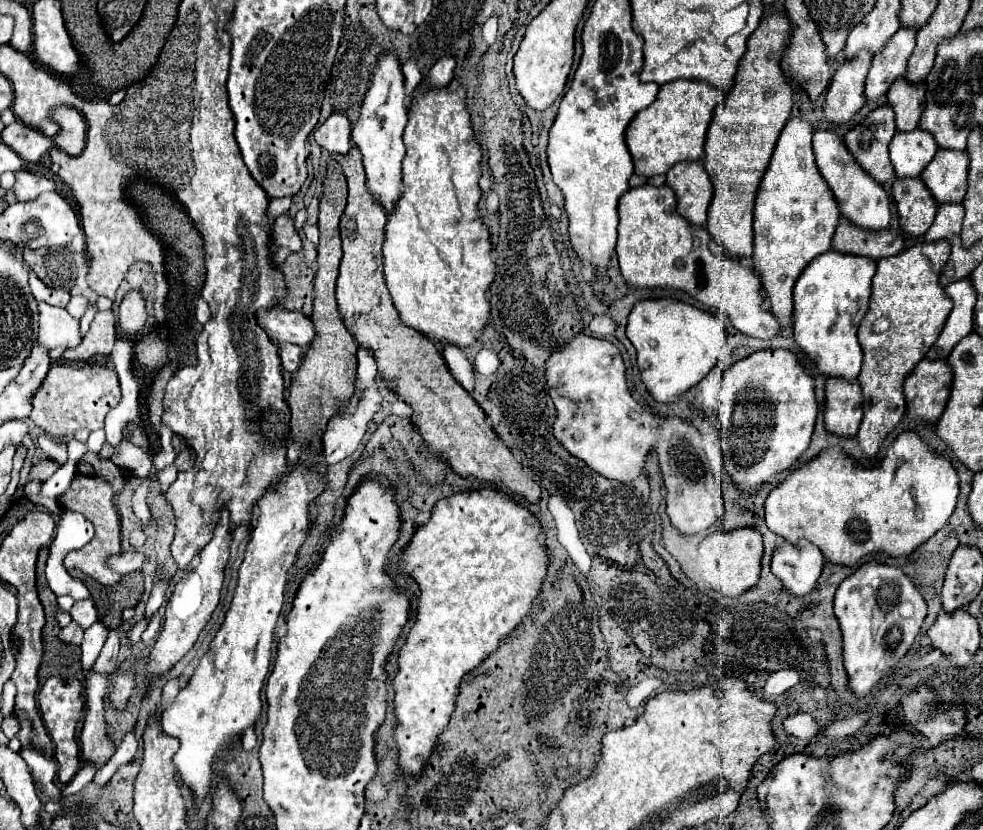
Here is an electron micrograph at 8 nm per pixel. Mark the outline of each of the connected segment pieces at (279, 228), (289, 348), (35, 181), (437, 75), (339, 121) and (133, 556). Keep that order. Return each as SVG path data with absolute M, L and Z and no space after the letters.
M283 214L271 222L271 244L277 248L291 248L293 252L301 250L301 238L293 228L293 220Z
M277 344L279 346L279 358L281 358L281 366L287 372L295 372L303 360L303 350L297 344Z
M19 170L19 172L15 172L15 184L11 190L19 202L29 202L43 192L53 192L55 184L53 184L53 180L49 180L45 176L37 176L27 170Z
M447 56L441 58L425 78L427 86L447 86L453 80L453 70L455 70L455 58Z
M331 114L317 130L315 130L315 142L329 150L347 154L351 148L351 122L343 114Z
M131 550L131 552L123 552L115 558L109 558L109 566L119 572L119 574L129 574L129 572L135 572L143 566L145 562L145 554L143 552L137 552L137 550Z

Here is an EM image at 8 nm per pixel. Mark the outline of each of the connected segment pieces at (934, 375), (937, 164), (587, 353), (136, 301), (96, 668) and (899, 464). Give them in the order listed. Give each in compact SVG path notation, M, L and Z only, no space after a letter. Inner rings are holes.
M923 358L915 370L905 380L907 414L911 418L925 418L935 422L949 400L949 386L953 382L953 372L945 362L929 362Z
M939 150L933 162L921 172L921 180L939 204L961 202L967 192L967 166L967 150Z
M579 334L563 350L555 352L547 360L547 386L549 386L549 396L557 408L557 422L553 426L553 436L573 456L589 464L589 468L611 480L629 478L629 462L633 462L635 458L635 446L653 446L653 450L657 450L661 460L661 472L667 486L667 514L671 518L671 524L679 532L693 536L699 532L707 532L723 516L723 496L719 480L715 478L709 458L703 450L701 432L697 432L695 426L683 418L659 416L647 412L631 396L625 378L625 364L615 344L587 334Z
M129 292L125 300L119 306L119 320L123 332L131 334L139 330L145 320L147 320L147 310L145 310L145 298L139 292Z
M111 630L105 646L101 648L101 654L99 658L95 660L93 664L93 672L107 672L107 674L113 674L119 670L119 662L117 662L117 654L119 654L119 636L115 630Z
M901 432L887 448L883 460L873 466L861 466L841 446L823 448L813 460L787 474L765 498L767 526L785 538L797 542L801 538L819 546L823 556L835 564L853 566L869 552L885 550L889 556L907 556L941 530L955 510L959 496L959 478L951 460L935 452L917 432Z

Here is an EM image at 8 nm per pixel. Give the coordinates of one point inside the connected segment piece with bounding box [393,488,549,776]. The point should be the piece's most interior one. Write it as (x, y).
(479, 564)

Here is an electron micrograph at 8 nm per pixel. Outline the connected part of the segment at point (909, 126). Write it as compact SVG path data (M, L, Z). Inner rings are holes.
M901 76L887 92L887 102L895 110L895 122L899 132L915 130L925 110L925 86L909 86Z

